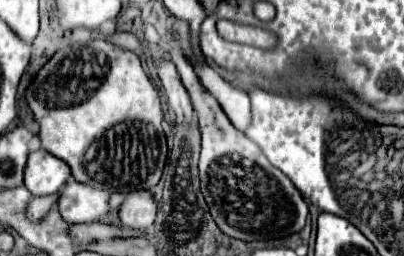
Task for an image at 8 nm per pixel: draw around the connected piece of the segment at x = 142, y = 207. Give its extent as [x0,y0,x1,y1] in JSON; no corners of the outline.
[120,189,158,231]

